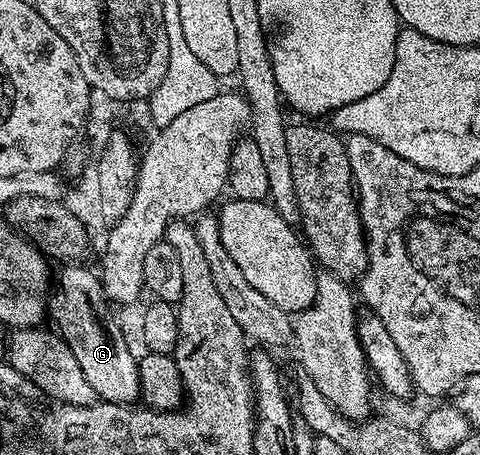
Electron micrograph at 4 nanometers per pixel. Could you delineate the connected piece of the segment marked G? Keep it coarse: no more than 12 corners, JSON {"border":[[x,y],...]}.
{"border":[[63,267],[48,314],[97,399],[141,401],[137,355],[95,269]]}

